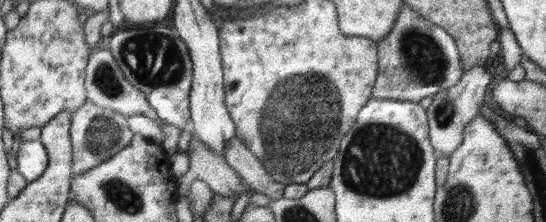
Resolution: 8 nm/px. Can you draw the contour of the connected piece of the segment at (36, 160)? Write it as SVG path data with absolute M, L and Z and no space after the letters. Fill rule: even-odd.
M24 140L19 145L16 161L18 161L17 171L24 176L27 183L30 183L46 170L48 155L40 140Z

